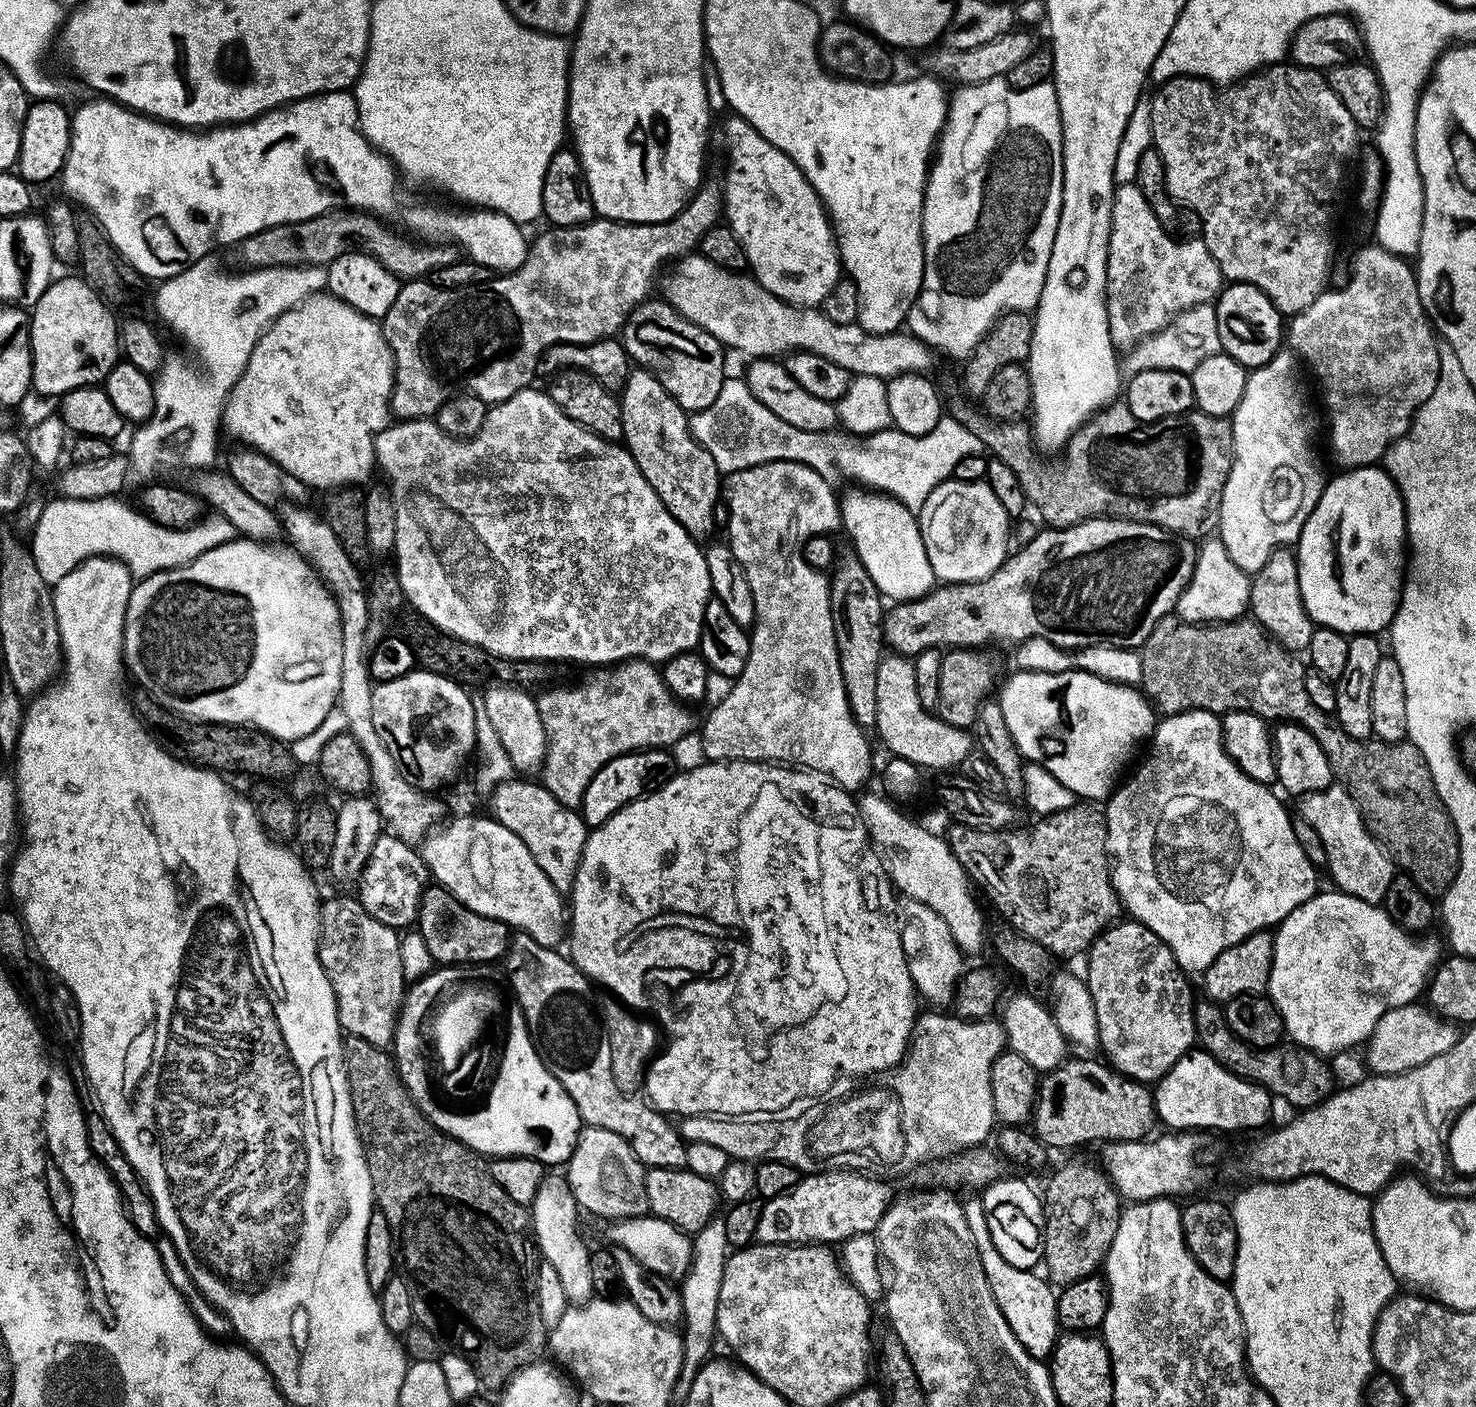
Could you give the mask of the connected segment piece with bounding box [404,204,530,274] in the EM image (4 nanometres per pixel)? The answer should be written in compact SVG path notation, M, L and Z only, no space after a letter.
M416 204L404 212L404 220L412 227L411 235L424 242L447 242L449 245L461 244L468 253L469 261L486 266L493 273L516 272L528 257L529 237L524 237L525 229L500 212L487 210L460 210L435 208L432 204Z

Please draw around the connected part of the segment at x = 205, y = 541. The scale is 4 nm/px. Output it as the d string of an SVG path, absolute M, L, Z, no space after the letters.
M120 498L103 500L49 499L38 524L31 532L30 551L42 578L50 585L57 584L70 570L92 556L110 556L120 560L132 571L133 577L153 576L168 568L191 564L206 550L237 539L238 533L224 516L208 514L189 528L163 528L139 509L123 504Z

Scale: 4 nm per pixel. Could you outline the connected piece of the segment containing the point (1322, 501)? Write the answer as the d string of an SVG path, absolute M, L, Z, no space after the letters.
M1365 466L1344 470L1327 481L1324 486L1324 493L1318 498L1318 506L1309 514L1308 520L1304 523L1304 529L1298 543L1295 545L1296 561L1298 562L1298 586L1302 590L1302 602L1304 609L1308 611L1308 617L1312 619L1313 625L1321 628L1333 628L1345 634L1380 634L1380 631L1387 629L1392 623L1396 606L1400 602L1402 581L1406 575L1406 525L1404 523L1404 499L1396 489L1396 483L1391 476L1380 466Z

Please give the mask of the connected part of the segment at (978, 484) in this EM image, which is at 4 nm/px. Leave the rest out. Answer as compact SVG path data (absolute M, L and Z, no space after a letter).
M949 478L937 485L919 510L918 519L926 554L937 581L969 584L994 574L1009 555L1010 517L983 479L956 479Z

